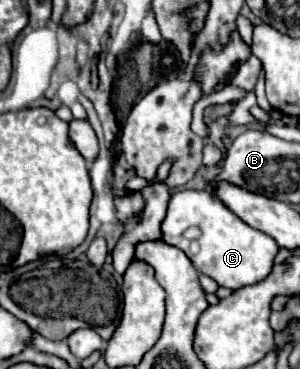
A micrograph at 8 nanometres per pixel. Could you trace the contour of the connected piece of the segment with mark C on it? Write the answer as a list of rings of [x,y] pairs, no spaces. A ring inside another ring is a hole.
[[[208,190],[176,192],[168,202],[162,232],[164,232],[162,240],[166,244],[180,248],[202,274],[216,280],[218,286],[230,290],[262,282],[272,272],[274,258],[280,250],[276,240],[242,222],[228,206],[224,206],[220,198],[212,196],[212,192]],[[190,226],[198,226],[202,230],[202,236],[196,240],[186,238],[184,234]]]

